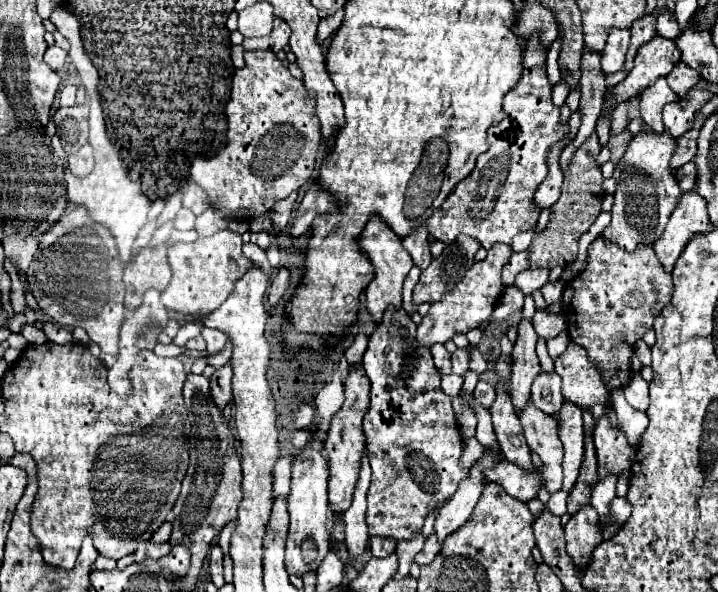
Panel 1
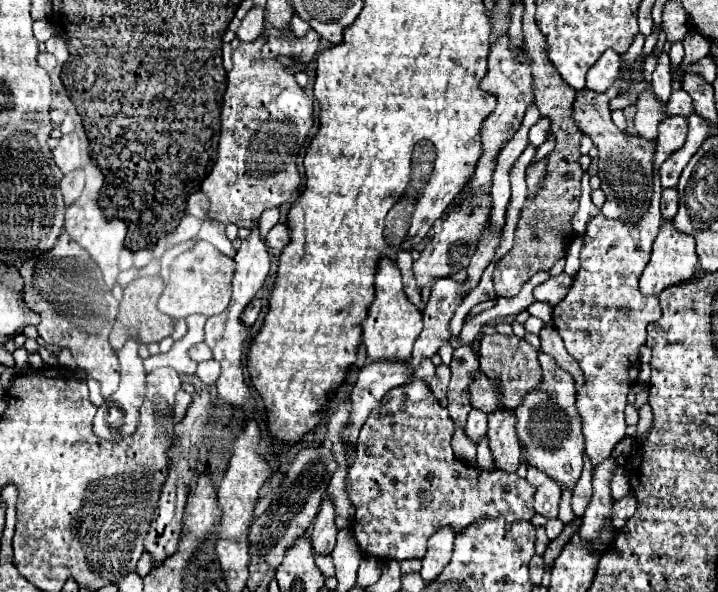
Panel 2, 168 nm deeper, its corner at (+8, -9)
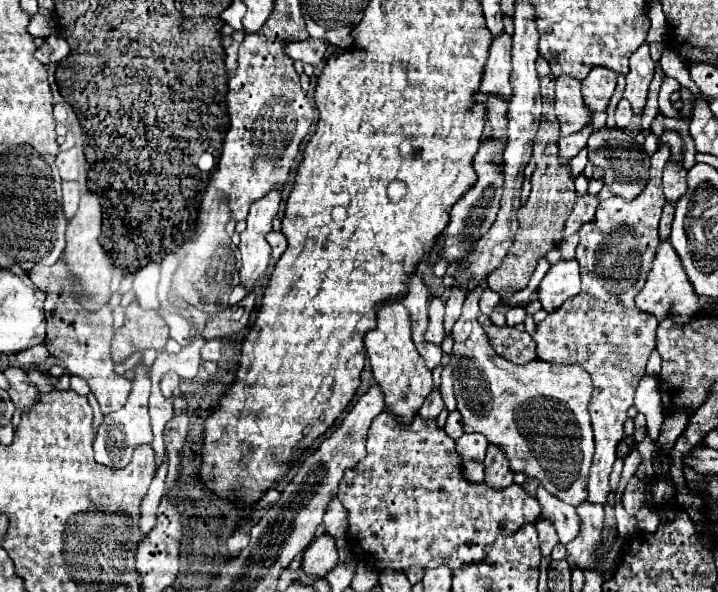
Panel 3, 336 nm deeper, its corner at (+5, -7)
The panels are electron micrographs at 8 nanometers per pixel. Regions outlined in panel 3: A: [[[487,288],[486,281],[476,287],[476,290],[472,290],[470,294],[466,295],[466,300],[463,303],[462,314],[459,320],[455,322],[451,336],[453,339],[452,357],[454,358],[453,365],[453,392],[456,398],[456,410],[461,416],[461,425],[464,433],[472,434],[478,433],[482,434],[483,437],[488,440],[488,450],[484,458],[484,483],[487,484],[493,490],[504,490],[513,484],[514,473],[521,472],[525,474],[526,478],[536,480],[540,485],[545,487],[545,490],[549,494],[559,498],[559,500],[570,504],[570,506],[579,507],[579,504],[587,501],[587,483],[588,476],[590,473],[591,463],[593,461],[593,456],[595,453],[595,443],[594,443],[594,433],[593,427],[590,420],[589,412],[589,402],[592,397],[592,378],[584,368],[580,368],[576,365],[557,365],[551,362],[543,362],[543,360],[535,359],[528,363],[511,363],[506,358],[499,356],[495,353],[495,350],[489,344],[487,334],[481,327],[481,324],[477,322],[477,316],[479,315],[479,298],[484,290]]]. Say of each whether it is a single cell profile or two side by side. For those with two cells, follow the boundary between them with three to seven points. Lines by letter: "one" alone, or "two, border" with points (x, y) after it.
A: two, border (488, 445), (496, 445), (502, 451), (507, 460), (508, 467), (514, 472)

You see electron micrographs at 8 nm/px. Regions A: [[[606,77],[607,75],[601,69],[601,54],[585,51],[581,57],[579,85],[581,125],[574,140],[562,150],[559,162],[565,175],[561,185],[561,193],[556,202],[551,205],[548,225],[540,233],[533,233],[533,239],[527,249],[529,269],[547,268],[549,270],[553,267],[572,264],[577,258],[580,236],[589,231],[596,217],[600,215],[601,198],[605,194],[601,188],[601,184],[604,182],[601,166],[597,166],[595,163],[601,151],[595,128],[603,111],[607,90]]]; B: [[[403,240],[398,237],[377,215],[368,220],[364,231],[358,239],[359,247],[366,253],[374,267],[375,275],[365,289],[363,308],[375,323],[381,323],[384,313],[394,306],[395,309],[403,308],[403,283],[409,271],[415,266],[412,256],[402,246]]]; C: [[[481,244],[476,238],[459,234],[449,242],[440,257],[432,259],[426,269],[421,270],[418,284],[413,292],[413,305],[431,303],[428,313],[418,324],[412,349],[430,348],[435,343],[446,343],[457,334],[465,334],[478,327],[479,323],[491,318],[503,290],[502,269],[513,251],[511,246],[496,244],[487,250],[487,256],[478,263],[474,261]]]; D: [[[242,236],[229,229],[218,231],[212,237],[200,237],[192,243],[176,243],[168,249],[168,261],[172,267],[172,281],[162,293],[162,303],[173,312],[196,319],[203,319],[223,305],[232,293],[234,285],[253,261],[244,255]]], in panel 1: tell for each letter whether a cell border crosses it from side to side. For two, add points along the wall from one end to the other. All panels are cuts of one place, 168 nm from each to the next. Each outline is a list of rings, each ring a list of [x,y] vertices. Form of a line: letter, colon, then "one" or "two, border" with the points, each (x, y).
A: two, border (594, 132), (572, 153), (567, 163), (566, 172)
B: one
C: two, border (474, 262), (448, 292), (431, 303)
D: one

